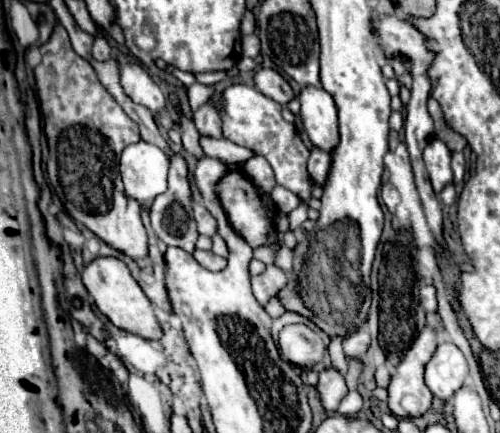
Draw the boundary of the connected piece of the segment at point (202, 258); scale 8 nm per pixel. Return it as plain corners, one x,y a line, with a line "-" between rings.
195,249
193,251
193,257
197,259
199,265
203,265
209,271
221,271
221,269
227,267
227,259
225,257
219,257
219,255
211,253
211,251
199,251
199,249

